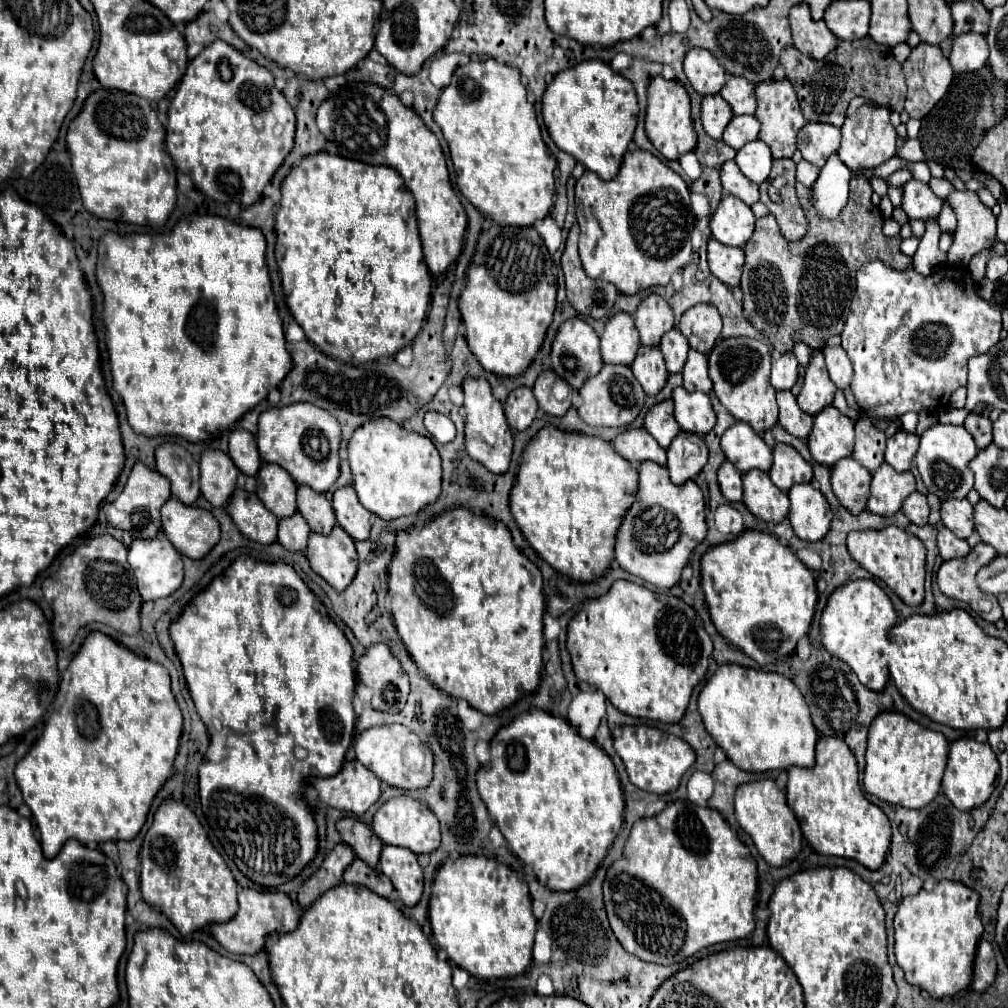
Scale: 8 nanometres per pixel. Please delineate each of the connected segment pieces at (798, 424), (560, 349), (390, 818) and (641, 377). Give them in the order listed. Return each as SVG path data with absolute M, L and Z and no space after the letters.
M779 391L777 393L777 403L779 403L779 425L799 439L809 437L809 431L813 429L813 417L805 415L799 409L793 393Z
M575 317L575 319L565 321L559 327L559 333L551 347L551 367L573 389L581 389L581 383L585 383L585 379L589 379L589 375L597 375L597 371L601 371L603 359L599 353L599 337L589 323Z
M407 795L389 799L387 803L379 807L379 811L373 817L373 831L385 845L399 845L399 847L413 851L415 855L433 853L441 843L441 831L439 831L437 817L421 801L411 799Z
M639 347L639 353L631 363L631 369L641 387L647 391L647 395L659 393L669 377L659 347Z

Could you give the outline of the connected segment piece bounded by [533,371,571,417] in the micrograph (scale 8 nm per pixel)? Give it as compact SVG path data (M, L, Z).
M543 371L533 387L535 399L539 403L539 409L543 409L547 415L555 415L555 417L563 417L567 413L567 409L571 407L571 401L557 401L551 387L555 383L557 375L553 371Z

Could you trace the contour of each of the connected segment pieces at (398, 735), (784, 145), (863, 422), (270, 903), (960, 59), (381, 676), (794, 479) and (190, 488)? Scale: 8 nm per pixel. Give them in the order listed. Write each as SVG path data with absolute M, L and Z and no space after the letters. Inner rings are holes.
M381 725L365 729L355 739L357 759L369 767L381 781L399 789L421 789L427 787L433 779L433 751L425 745L415 731L409 731L403 725Z
M787 79L785 81L759 83L755 87L755 95L757 95L757 111L755 111L755 117L763 125L759 139L765 141L771 147L773 159L791 157L795 153L795 149L797 149L797 133L807 123L805 117L803 117L803 113L801 113L801 107L799 107L799 101L797 101L797 95L795 95L793 85Z
M861 417L855 423L855 451L853 451L853 459L857 459L865 469L869 469L871 473L885 461L883 453L885 453L885 431L881 431L879 427L873 425L873 421L869 417Z
M241 889L239 891L239 911L229 923L213 925L211 933L217 943L227 949L229 953L237 955L257 955L265 947L265 935L273 931L293 931L297 929L301 915L293 907L291 899L285 893L269 893L269 891L255 891L255 889Z
M965 33L953 39L953 51L949 61L957 73L977 71L987 63L987 59L989 59L989 47L983 35Z
M373 645L357 663L357 677L373 689L371 705L377 711L399 713L405 707L409 679L397 657L385 645Z
M779 443L773 449L773 467L769 475L781 491L789 491L795 483L811 483L813 467L793 447Z
M165 443L155 451L157 471L171 481L171 493L185 505L199 497L199 463L177 443Z

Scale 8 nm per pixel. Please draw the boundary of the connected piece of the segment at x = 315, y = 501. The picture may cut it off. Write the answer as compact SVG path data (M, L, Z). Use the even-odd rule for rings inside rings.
M299 487L297 489L297 505L299 505L299 513L309 523L313 533L329 535L331 527L337 521L335 521L333 507L331 507L331 503L327 501L325 495L315 493L309 487Z

